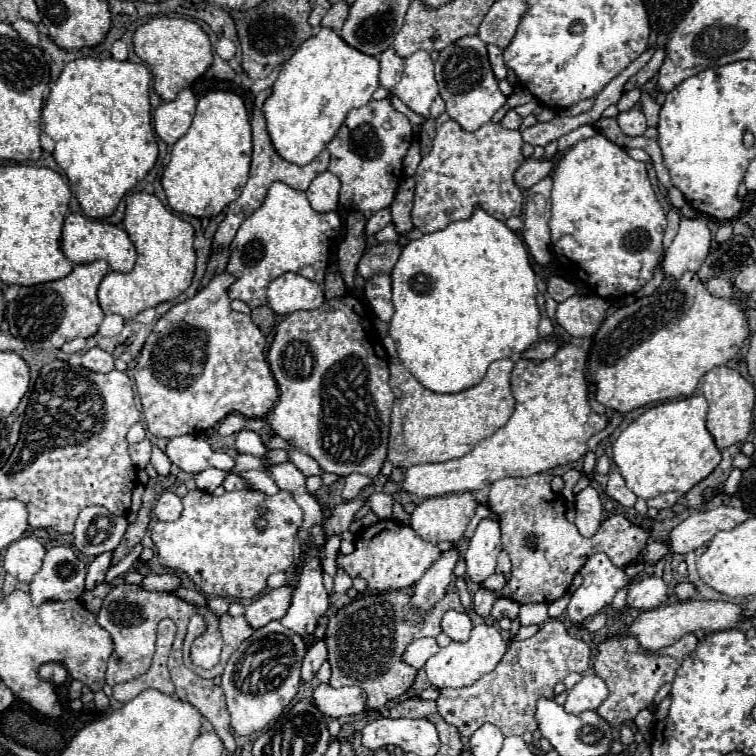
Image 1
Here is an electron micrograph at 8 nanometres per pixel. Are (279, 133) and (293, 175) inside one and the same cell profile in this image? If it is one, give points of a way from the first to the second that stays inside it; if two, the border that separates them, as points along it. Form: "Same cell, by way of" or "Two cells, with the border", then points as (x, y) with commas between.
Two cells, with the border (263, 111), (269, 138), (273, 143), (275, 152), (281, 158), (291, 162), (291, 164), (297, 164), (297, 166), (306, 166), (316, 157)

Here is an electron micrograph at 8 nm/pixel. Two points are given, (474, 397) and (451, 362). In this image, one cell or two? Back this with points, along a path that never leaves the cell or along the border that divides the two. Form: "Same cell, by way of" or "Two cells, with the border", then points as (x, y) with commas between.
Two cells, with the border (414, 376), (425, 388), (433, 392), (456, 394), (479, 384), (485, 377), (488, 367), (497, 360)

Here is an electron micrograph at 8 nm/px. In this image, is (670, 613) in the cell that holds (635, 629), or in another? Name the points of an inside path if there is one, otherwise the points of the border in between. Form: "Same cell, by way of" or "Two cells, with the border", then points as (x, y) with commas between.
Same cell, by way of (652, 623)

